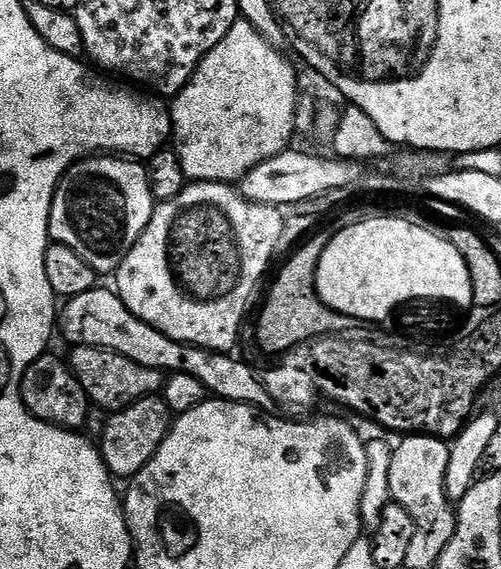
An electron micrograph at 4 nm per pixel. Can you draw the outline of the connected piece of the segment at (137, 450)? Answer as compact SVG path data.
M158 395L146 396L144 400L133 402L127 408L122 408L120 412L112 412L106 417L107 425L103 428L103 437L97 440L99 453L103 455L103 461L107 464L107 469L111 472L112 477L130 478L136 476L140 470L147 465L153 458L153 454L157 454L157 450L161 446L161 442L165 442L167 431L171 429L173 423L173 414L169 410L169 406Z

